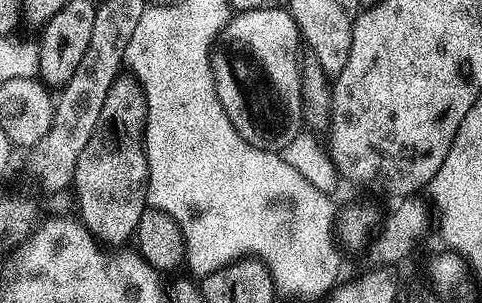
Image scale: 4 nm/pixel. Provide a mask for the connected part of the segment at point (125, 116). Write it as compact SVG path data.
M119 76L115 84L111 84L111 92L107 92L107 100L103 100L103 112L99 112L99 124L87 140L87 148L79 155L79 164L75 164L72 193L77 193L77 210L80 221L93 233L99 242L118 247L134 237L137 225L147 203L145 197L149 191L149 161L145 151L145 117L147 116L147 100L145 90L133 76Z

